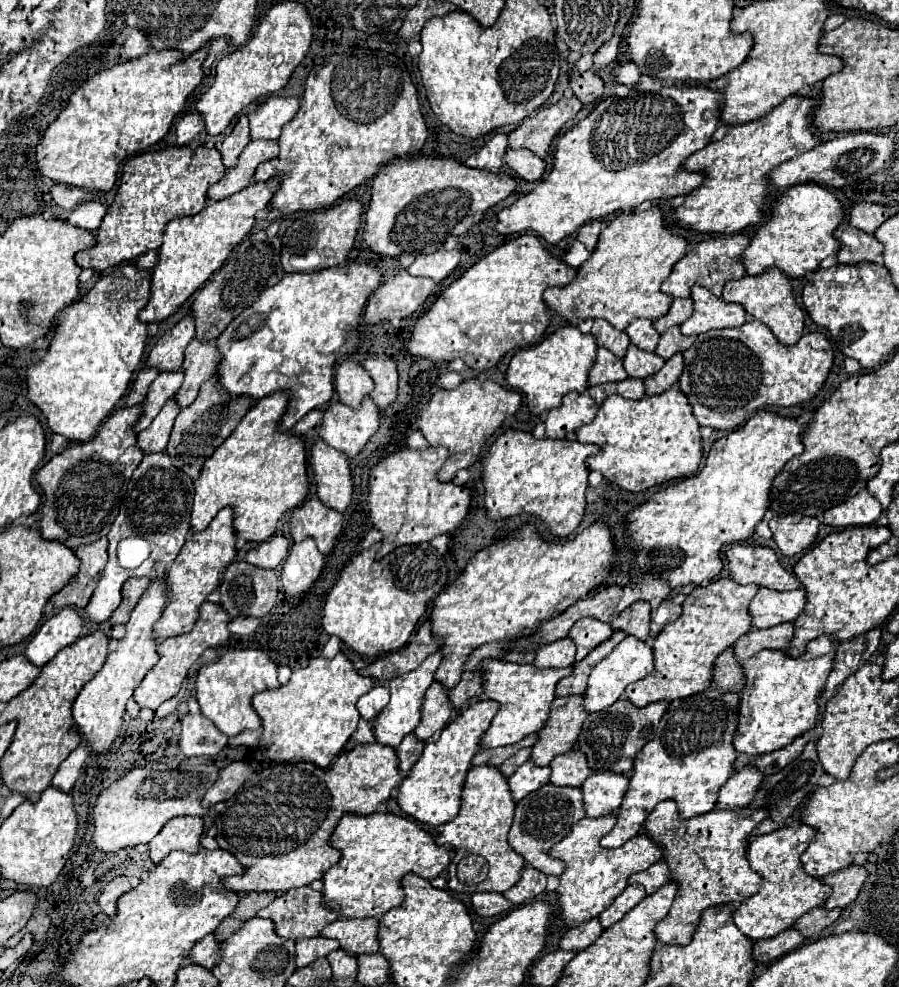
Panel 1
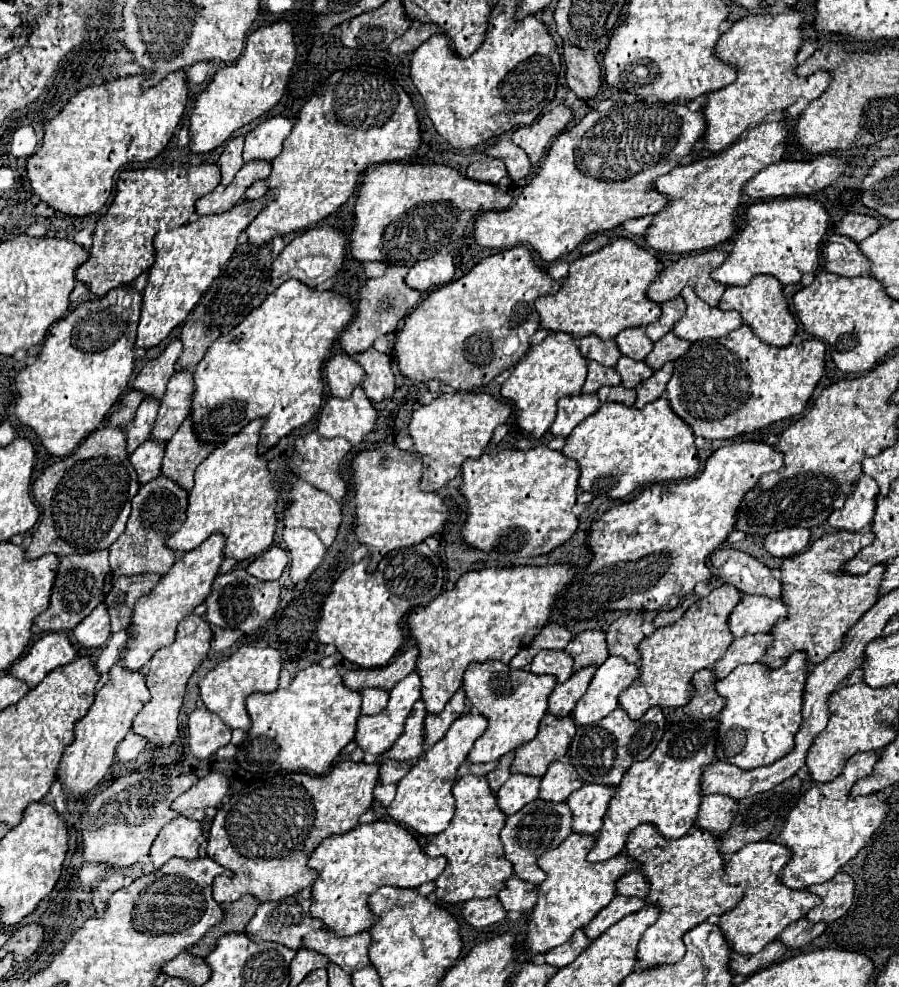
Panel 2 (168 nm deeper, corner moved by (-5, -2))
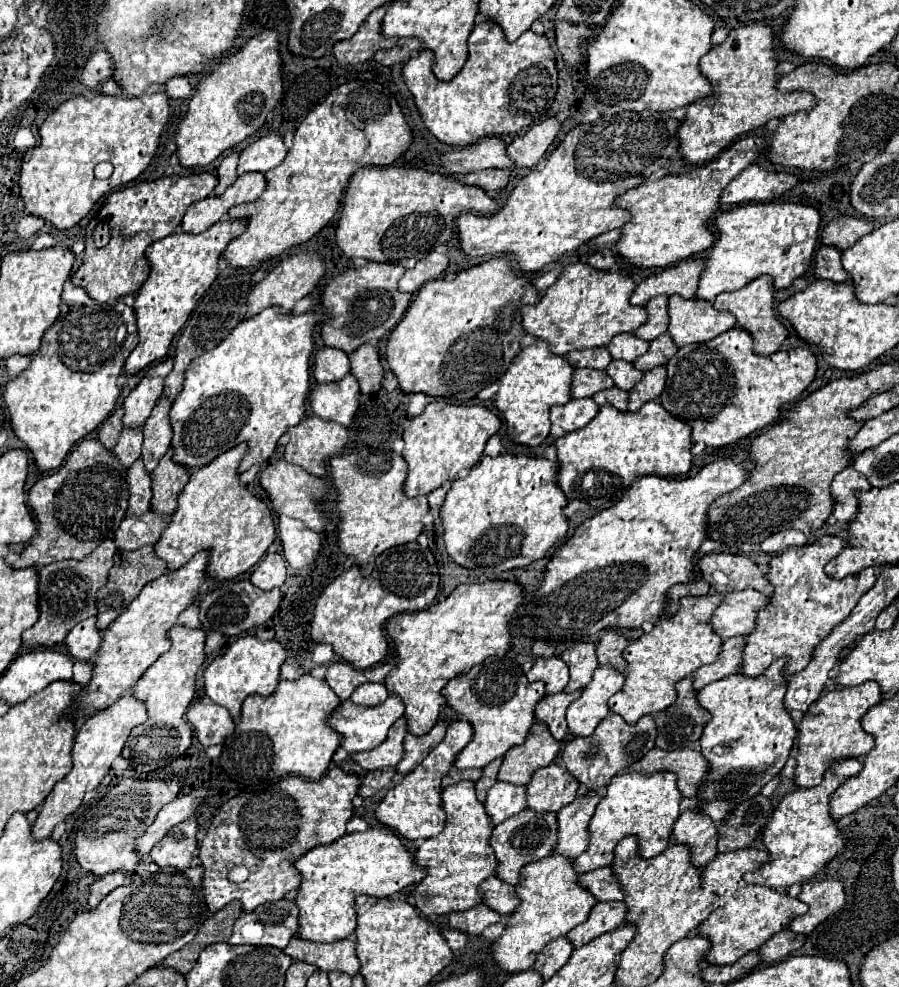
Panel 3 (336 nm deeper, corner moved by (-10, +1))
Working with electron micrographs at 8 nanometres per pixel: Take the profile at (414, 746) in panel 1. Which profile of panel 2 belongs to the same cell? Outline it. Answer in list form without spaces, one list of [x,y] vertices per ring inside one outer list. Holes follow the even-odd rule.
[[[409,762],[381,764],[379,766],[379,784],[397,784],[407,772],[409,772]]]

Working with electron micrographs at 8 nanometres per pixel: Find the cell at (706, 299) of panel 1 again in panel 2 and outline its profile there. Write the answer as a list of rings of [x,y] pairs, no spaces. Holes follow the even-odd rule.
[[[683,288],[679,294],[687,310],[681,320],[673,324],[673,334],[677,338],[683,338],[687,342],[703,340],[703,338],[721,338],[727,332],[733,332],[741,326],[741,316],[737,312],[723,312],[719,308],[711,308],[709,304],[703,304],[693,292],[693,288]]]

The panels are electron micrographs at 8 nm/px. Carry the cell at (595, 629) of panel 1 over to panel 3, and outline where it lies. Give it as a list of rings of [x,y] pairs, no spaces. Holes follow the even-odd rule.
[[[578,643],[572,649],[566,649],[560,655],[570,667],[570,681],[566,685],[566,693],[584,689],[592,681],[592,673],[598,667],[596,661],[596,645],[594,643]]]

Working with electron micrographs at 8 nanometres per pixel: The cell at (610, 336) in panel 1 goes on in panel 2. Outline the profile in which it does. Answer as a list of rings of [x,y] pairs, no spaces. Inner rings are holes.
[[[595,336],[581,338],[579,340],[579,352],[587,360],[595,360],[603,366],[613,366],[621,358],[619,348],[615,348],[615,340],[599,340]]]

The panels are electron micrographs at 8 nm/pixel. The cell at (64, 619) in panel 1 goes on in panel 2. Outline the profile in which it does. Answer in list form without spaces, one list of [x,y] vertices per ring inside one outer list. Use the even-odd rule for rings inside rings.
[[[51,632],[33,642],[23,658],[19,658],[11,668],[9,674],[31,688],[35,688],[49,672],[73,662],[77,652],[69,642],[65,632]]]

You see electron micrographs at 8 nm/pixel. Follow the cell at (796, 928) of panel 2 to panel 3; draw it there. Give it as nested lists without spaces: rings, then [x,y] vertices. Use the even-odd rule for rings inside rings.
[[[784,929],[780,933],[776,933],[772,939],[768,939],[760,949],[758,953],[762,955],[762,961],[768,961],[768,963],[778,963],[782,959],[786,959],[790,953],[798,951],[806,941],[806,935],[794,935],[790,929]]]

